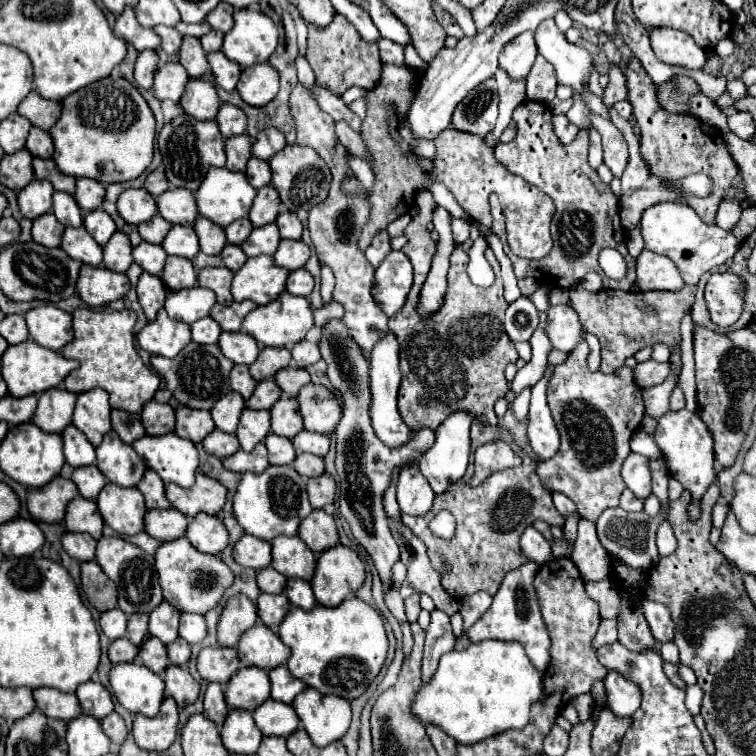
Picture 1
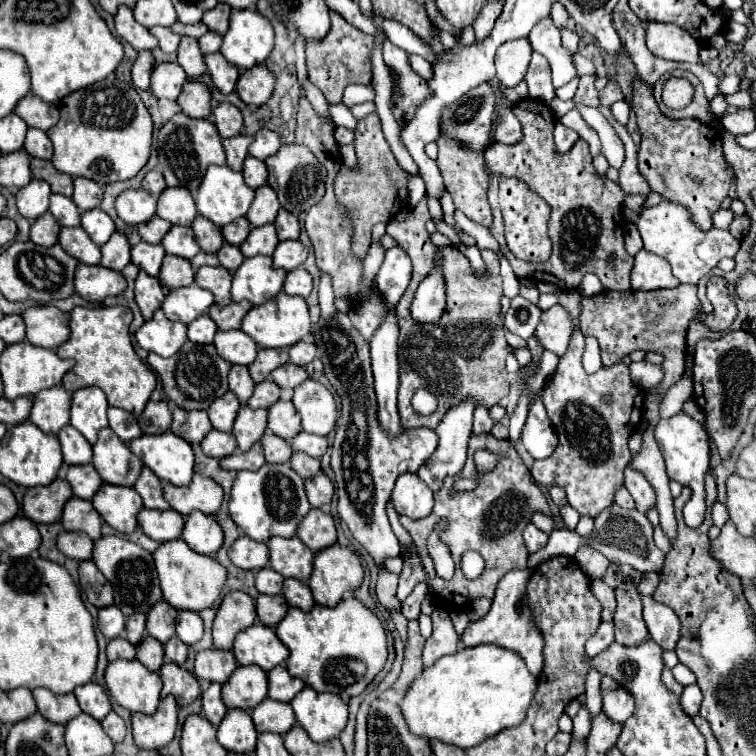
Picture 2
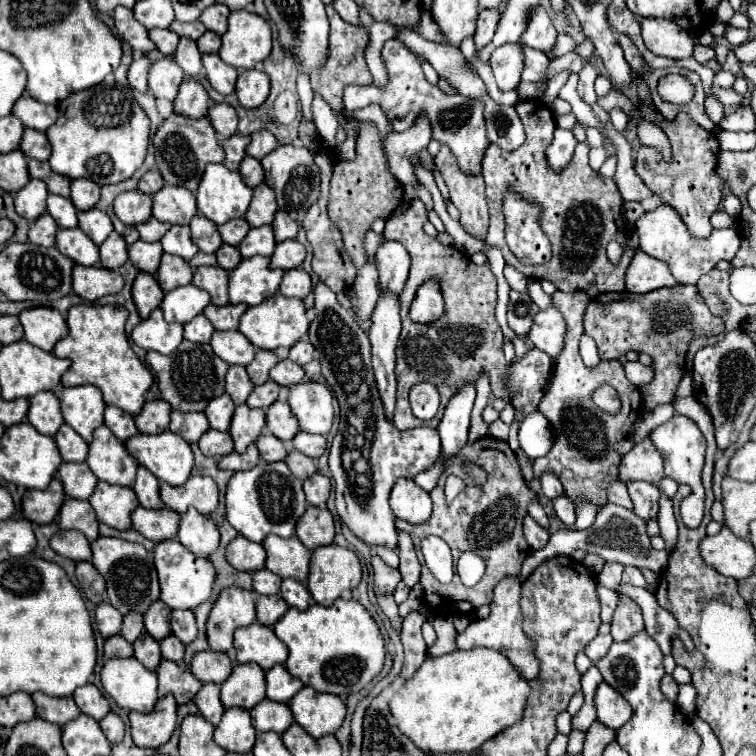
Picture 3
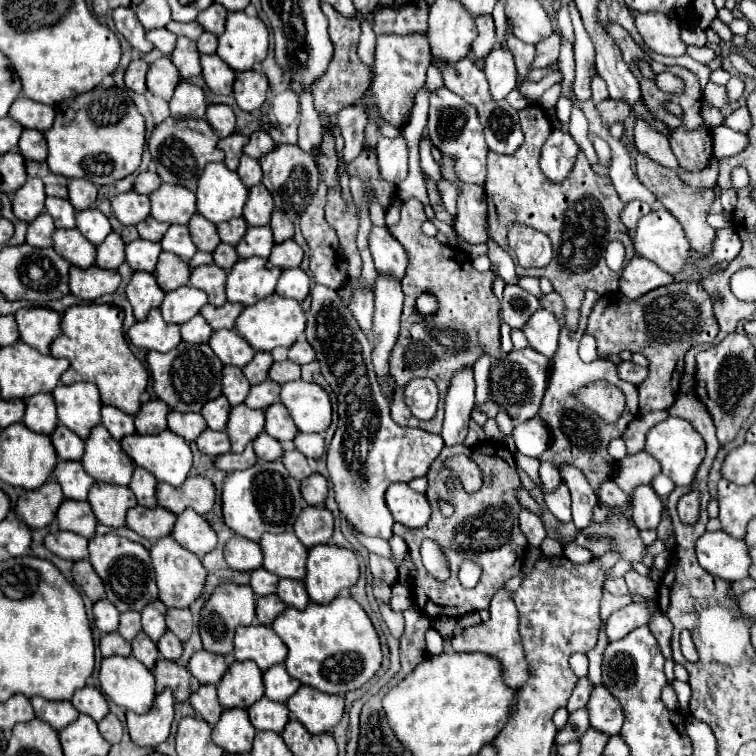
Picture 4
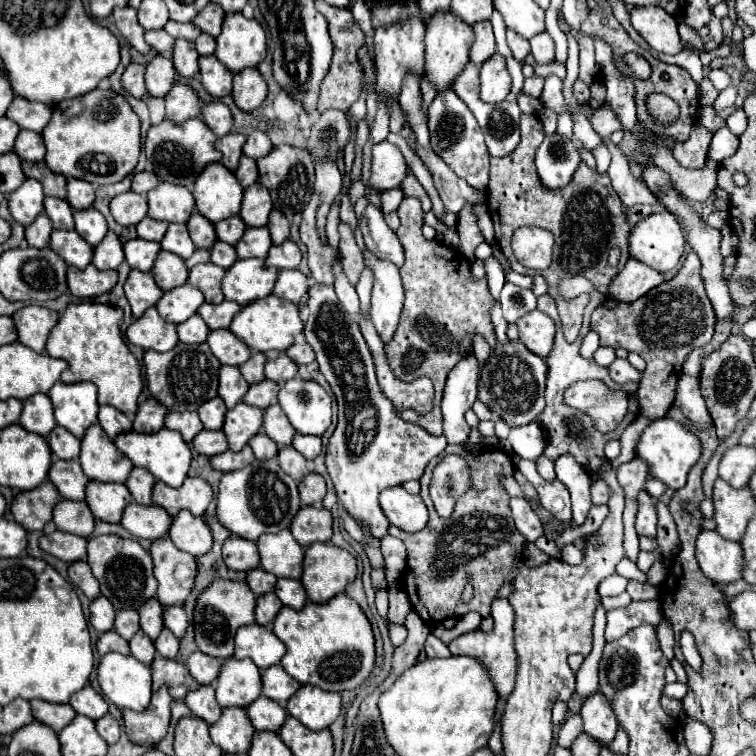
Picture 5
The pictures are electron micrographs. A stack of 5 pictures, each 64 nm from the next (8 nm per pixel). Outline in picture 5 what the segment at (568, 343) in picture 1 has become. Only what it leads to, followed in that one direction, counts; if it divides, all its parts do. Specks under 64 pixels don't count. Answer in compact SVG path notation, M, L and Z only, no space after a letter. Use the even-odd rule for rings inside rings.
M532 310L524 314L520 320L516 320L516 326L520 342L536 356L546 358L554 344L554 332L556 332L554 322L540 310Z

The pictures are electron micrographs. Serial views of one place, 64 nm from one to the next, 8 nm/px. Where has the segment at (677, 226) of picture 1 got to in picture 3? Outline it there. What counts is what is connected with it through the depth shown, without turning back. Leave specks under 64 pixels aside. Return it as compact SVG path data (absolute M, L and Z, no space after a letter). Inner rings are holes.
M662 204L652 212L646 212L644 216L638 218L636 222L636 232L638 232L638 248L646 254L664 261L669 266L672 276L680 284L696 284L700 276L708 274L718 260L732 260L740 248L740 236L736 230L728 228L724 232L714 230L708 240L698 240L694 238L682 218L672 210L670 206Z

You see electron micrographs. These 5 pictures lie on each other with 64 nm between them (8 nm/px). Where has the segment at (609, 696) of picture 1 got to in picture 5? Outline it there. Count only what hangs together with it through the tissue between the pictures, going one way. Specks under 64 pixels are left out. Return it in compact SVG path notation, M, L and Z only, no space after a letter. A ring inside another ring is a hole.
M602 692L588 696L578 714L582 718L582 732L592 736L600 746L608 746L614 740L618 720Z

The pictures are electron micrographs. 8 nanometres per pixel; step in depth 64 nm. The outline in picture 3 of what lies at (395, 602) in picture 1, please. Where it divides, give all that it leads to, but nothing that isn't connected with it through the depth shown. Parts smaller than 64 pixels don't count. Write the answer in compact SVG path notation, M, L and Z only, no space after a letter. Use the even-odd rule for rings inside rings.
M372 556L372 570L374 570L374 592L376 594L392 594L396 584L400 582L400 572L390 568L380 556Z

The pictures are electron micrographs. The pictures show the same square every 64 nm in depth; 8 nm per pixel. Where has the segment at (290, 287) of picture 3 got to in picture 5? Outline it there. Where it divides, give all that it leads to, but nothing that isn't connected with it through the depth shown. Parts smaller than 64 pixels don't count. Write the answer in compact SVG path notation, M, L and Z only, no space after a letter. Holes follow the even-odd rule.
M282 270L278 274L276 286L274 286L274 294L278 298L284 298L288 302L298 304L300 300L304 300L304 296L308 294L308 284L306 284L306 276L300 270Z

